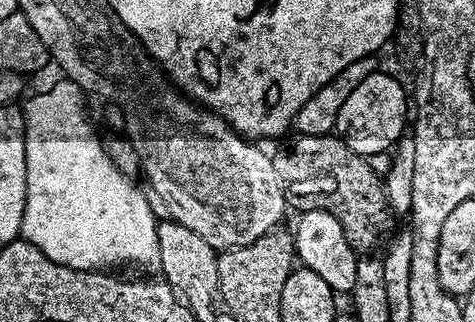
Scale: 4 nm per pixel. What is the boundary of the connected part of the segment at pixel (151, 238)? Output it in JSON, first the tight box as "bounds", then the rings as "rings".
{"bounds":[20,84,159,270],"rings":[[[69,84],[65,86],[53,86],[49,91],[45,90],[42,94],[37,94],[33,102],[24,103],[23,113],[25,115],[25,155],[27,156],[27,200],[25,201],[25,211],[23,212],[23,224],[21,225],[20,237],[39,248],[43,256],[55,260],[55,264],[63,264],[67,268],[76,270],[103,270],[110,268],[121,268],[117,266],[149,266],[159,263],[159,236],[155,227],[155,217],[153,210],[145,206],[141,198],[133,190],[129,190],[128,181],[123,180],[122,175],[114,171],[111,160],[106,158],[104,149],[99,148],[99,138],[89,134],[89,122],[81,118],[81,111],[85,106],[81,103],[82,95],[75,92],[74,87]]]}

